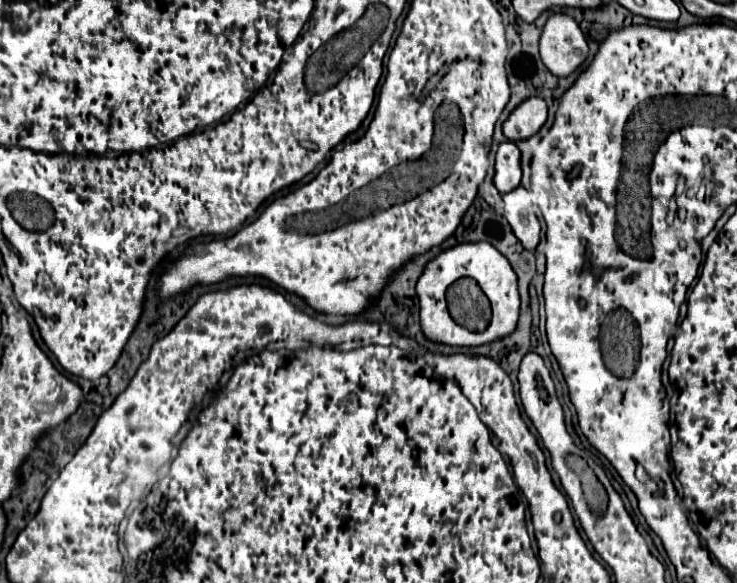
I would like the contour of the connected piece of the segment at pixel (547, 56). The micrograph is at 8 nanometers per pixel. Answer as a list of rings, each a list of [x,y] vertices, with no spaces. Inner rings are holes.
[[[552,14],[542,26],[540,56],[554,76],[568,76],[588,56],[588,44],[576,20],[568,14]]]

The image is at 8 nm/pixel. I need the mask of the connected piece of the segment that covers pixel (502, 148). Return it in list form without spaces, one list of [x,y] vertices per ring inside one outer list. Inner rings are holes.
[[[502,142],[496,152],[496,164],[494,164],[494,186],[500,194],[510,192],[520,184],[522,170],[520,170],[520,150],[514,142]]]

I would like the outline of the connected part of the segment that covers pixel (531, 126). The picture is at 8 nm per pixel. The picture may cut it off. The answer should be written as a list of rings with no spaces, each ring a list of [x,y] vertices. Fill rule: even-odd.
[[[532,96],[532,100],[524,100],[520,108],[514,108],[510,112],[510,116],[502,126],[502,132],[508,140],[530,138],[542,128],[542,124],[546,122],[546,116],[548,116],[548,110],[544,100],[540,100],[540,96],[536,98]]]

